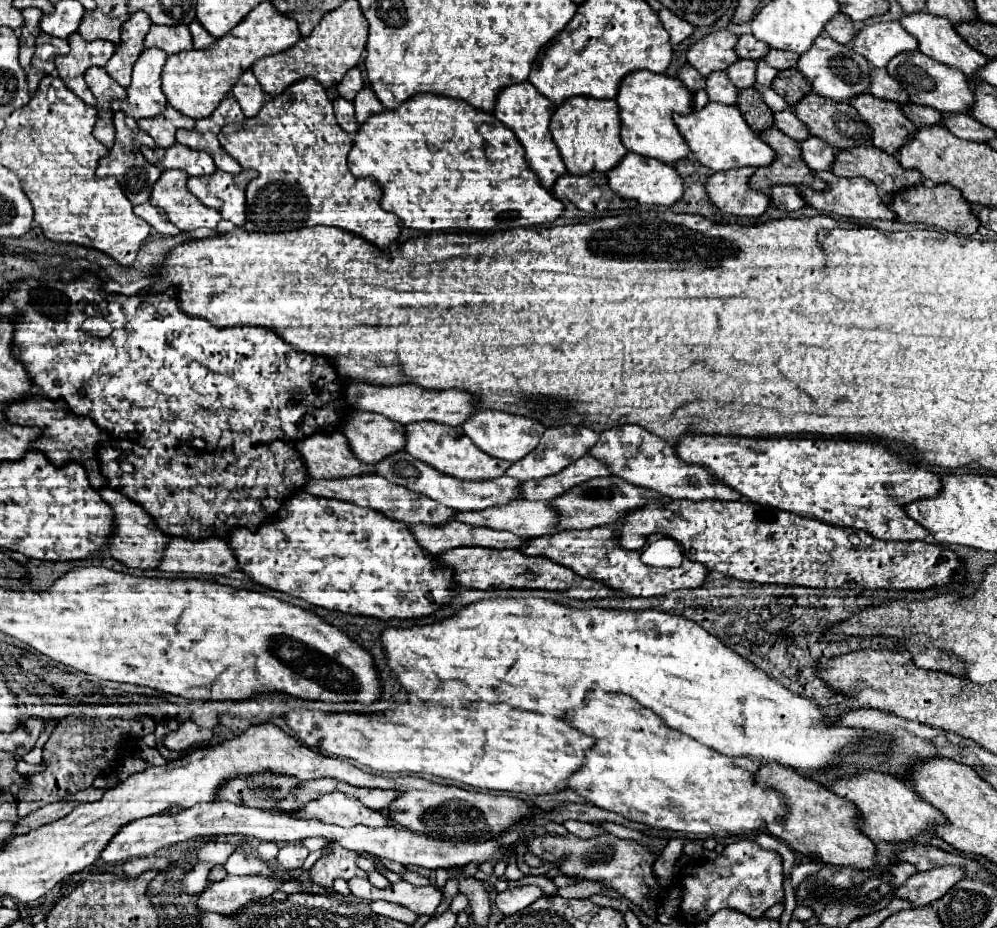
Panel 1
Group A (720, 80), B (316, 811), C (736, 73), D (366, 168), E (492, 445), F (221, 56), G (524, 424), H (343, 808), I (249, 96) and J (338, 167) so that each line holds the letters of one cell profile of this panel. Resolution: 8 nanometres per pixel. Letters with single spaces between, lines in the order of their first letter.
A
B H
C
D
E G
F
I
J

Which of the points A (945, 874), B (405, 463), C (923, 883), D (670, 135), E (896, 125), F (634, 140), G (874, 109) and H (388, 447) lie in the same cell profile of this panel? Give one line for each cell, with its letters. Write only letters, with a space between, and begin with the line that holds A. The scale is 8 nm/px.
A C
B
D F
E G
H

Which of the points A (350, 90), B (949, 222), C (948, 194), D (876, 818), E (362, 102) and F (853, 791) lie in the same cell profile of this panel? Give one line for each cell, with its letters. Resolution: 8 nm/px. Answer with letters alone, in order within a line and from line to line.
A
B C
D F
E

